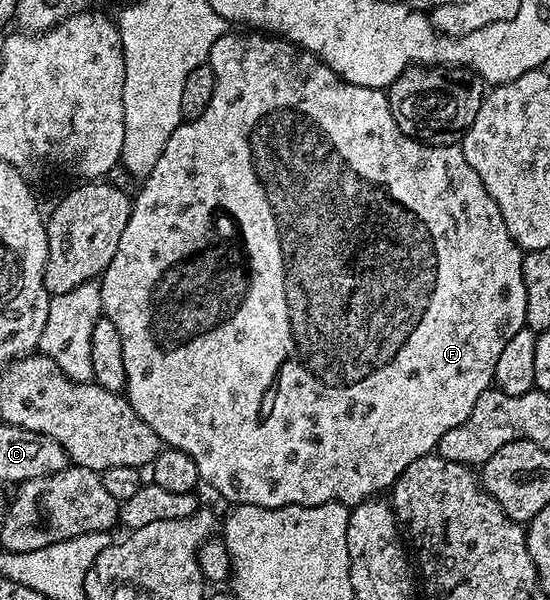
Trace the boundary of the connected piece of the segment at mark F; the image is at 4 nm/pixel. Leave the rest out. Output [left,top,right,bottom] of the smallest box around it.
[98,33,527,509]

